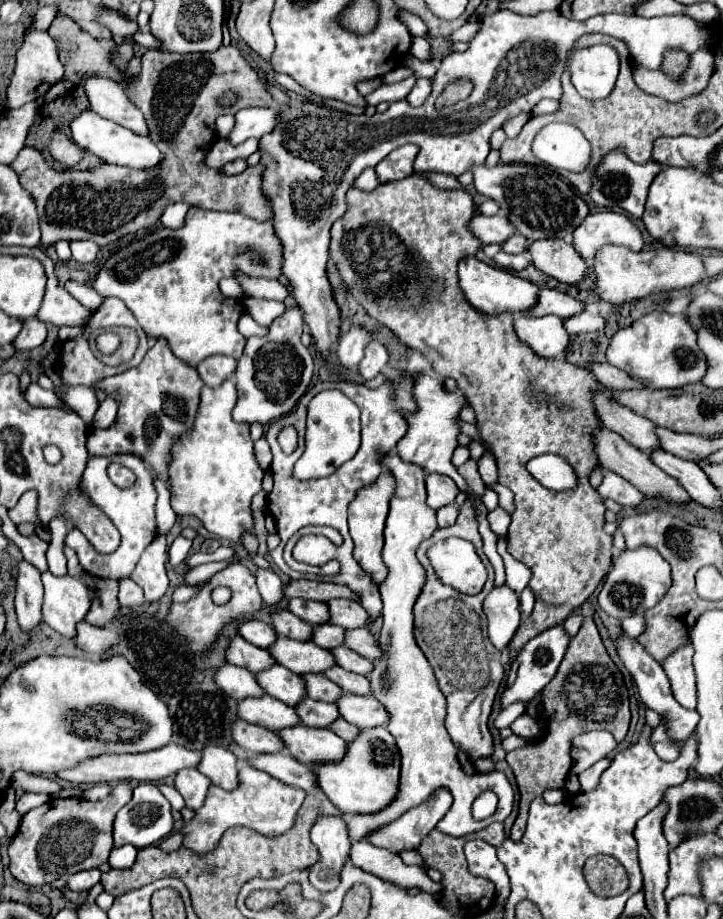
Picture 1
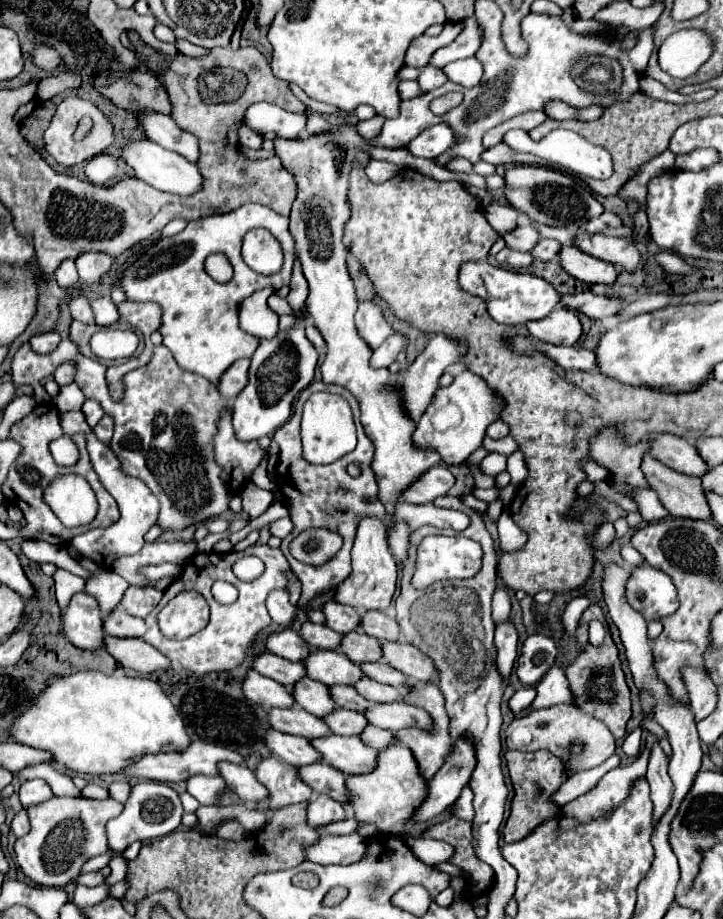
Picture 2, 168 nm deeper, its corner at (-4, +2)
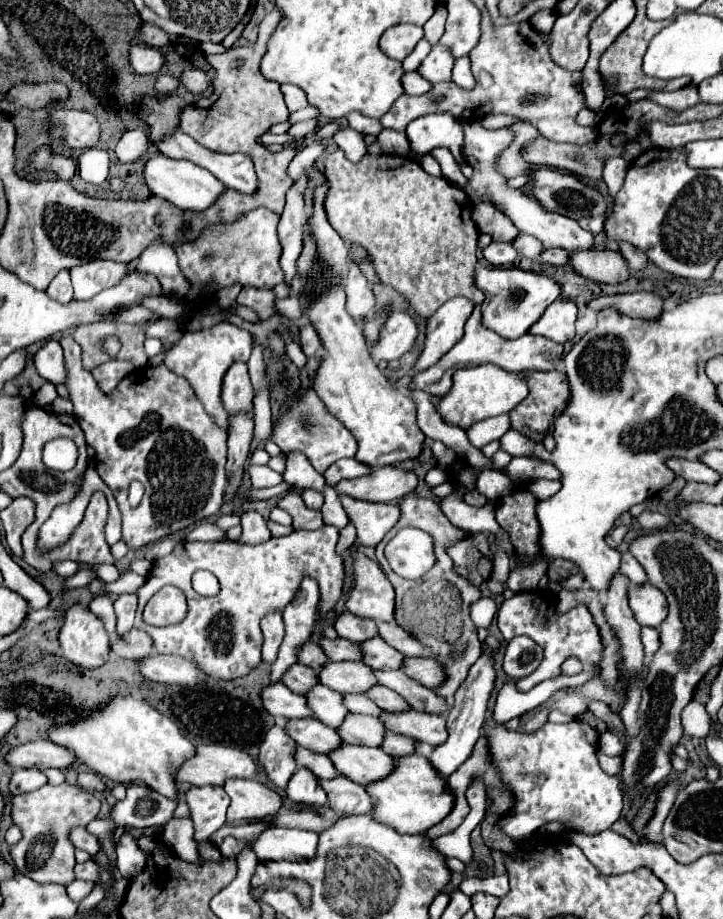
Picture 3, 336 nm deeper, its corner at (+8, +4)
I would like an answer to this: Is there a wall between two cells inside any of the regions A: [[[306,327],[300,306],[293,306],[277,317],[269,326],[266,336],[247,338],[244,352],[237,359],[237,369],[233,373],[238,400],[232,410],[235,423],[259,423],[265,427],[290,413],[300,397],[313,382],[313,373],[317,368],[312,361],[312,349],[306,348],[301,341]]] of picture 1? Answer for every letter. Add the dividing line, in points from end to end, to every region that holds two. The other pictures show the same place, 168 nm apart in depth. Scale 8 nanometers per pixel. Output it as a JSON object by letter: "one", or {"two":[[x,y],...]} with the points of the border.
{"A":"one"}

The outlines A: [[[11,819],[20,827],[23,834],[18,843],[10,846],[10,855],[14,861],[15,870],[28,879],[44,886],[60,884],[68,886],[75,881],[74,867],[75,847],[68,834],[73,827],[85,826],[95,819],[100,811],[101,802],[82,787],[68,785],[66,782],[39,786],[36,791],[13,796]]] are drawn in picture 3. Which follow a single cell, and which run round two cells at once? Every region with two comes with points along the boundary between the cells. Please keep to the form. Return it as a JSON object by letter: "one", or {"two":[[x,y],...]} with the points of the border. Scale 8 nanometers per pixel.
{"A":"one"}

